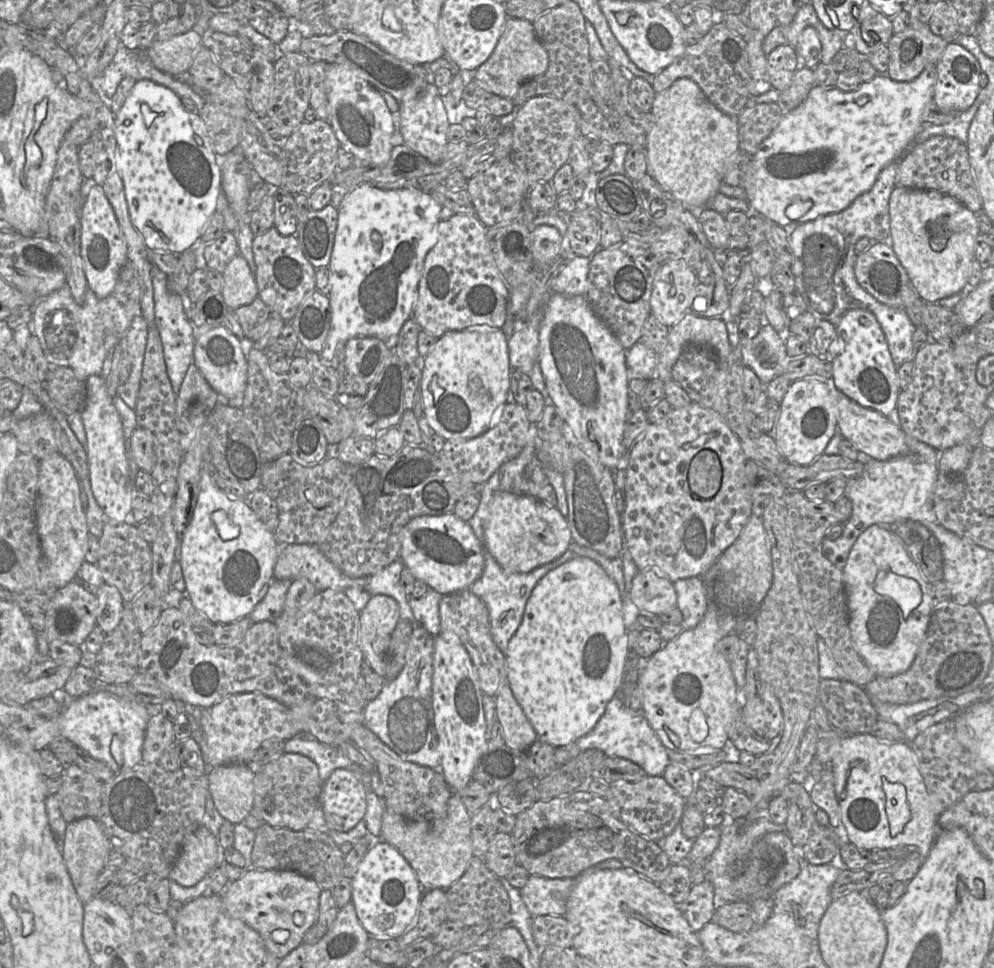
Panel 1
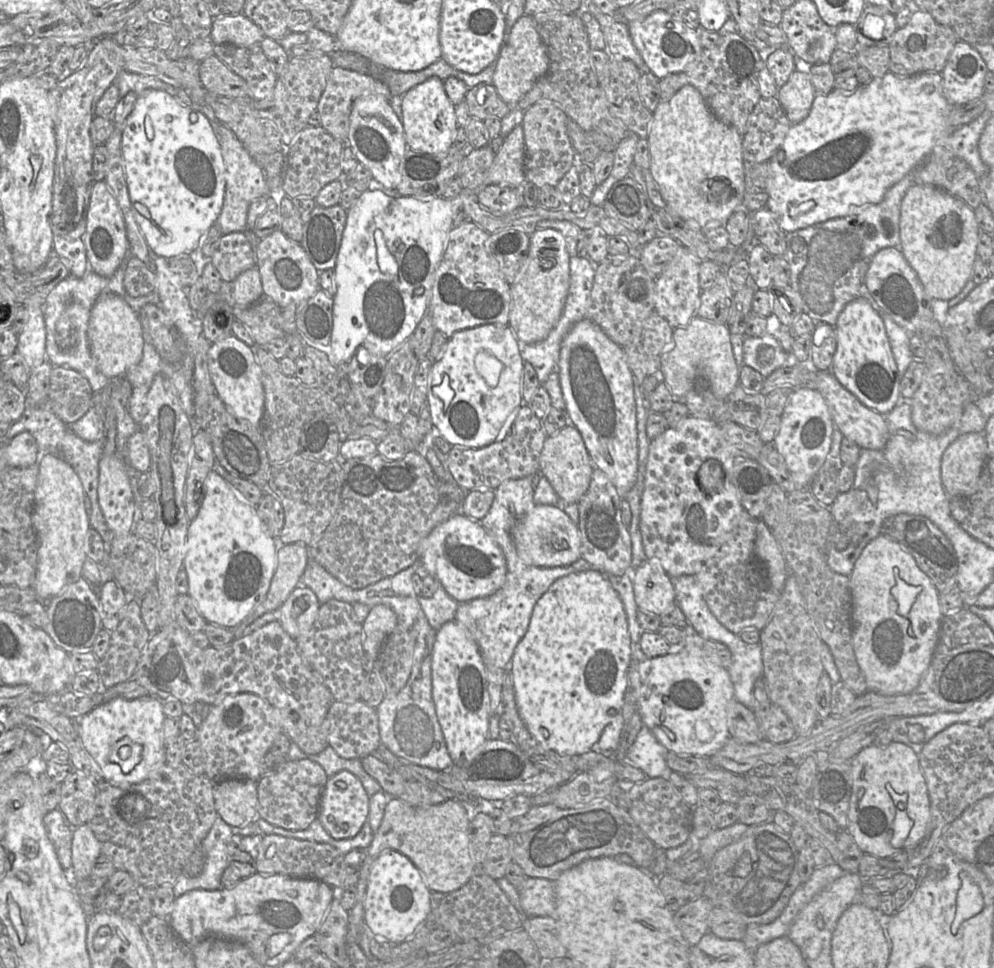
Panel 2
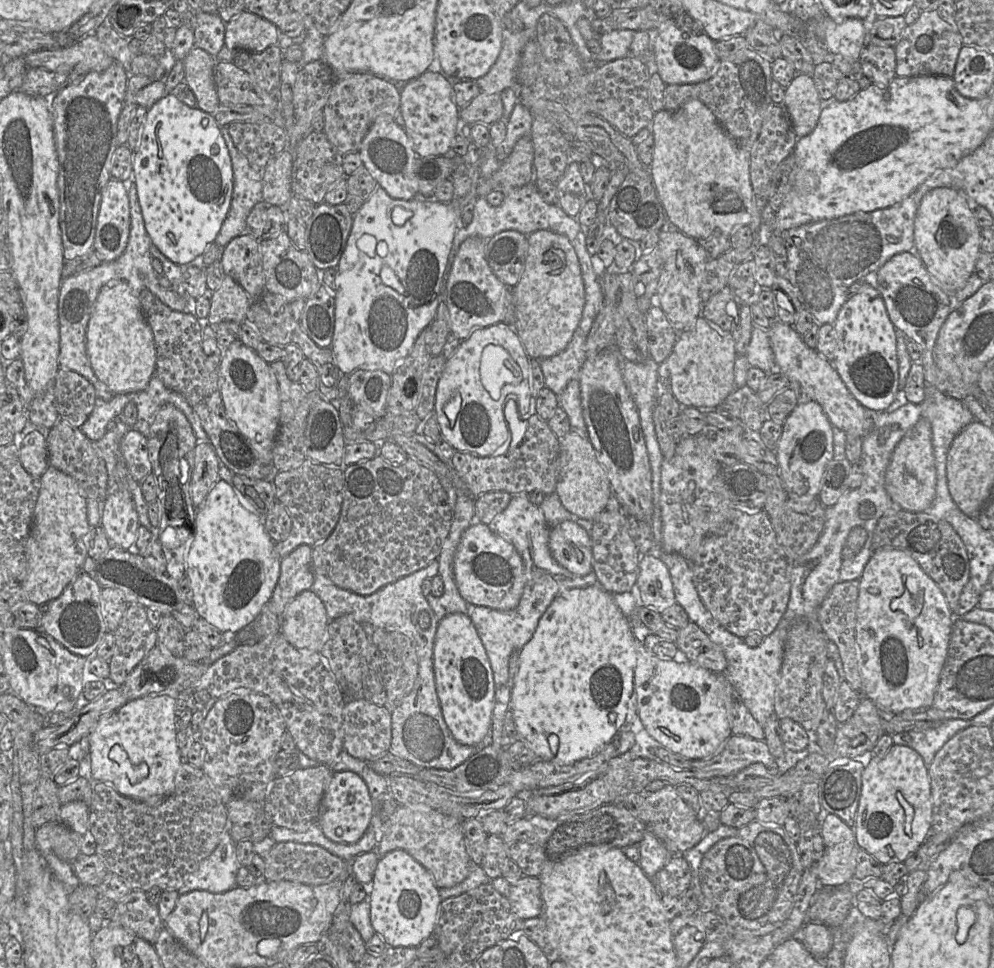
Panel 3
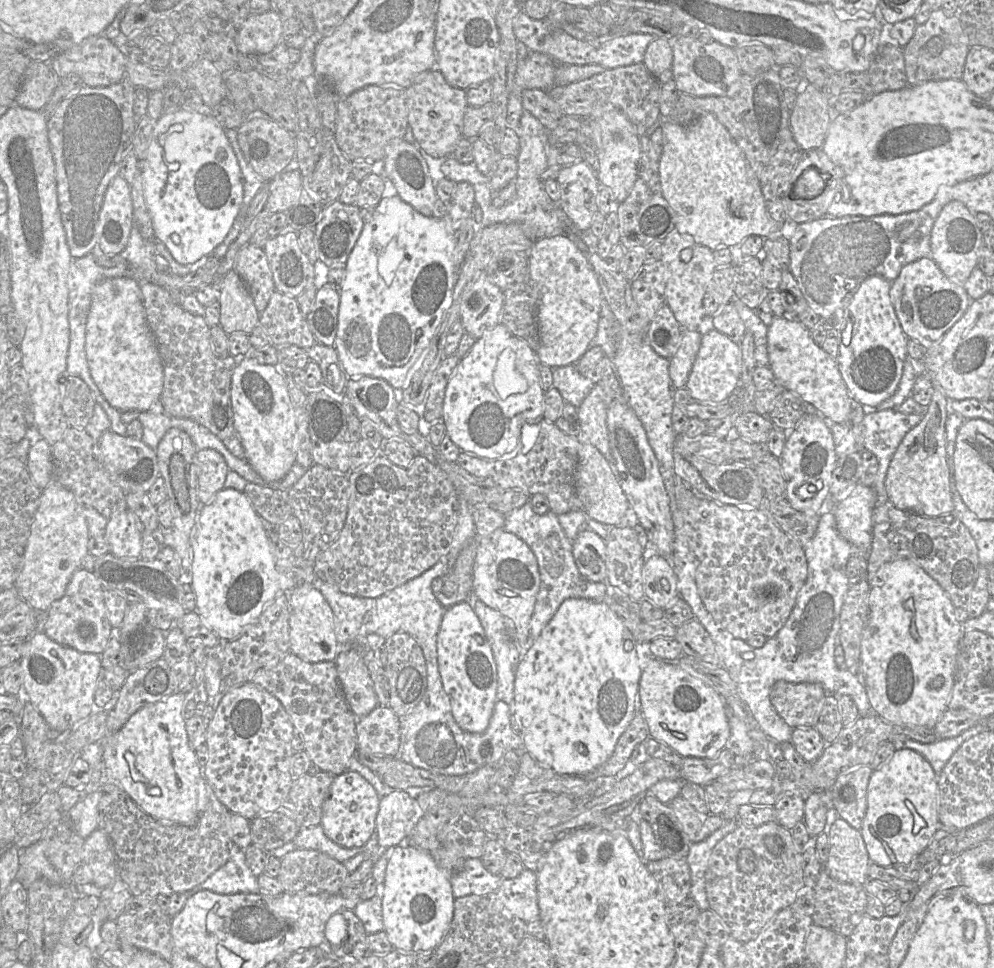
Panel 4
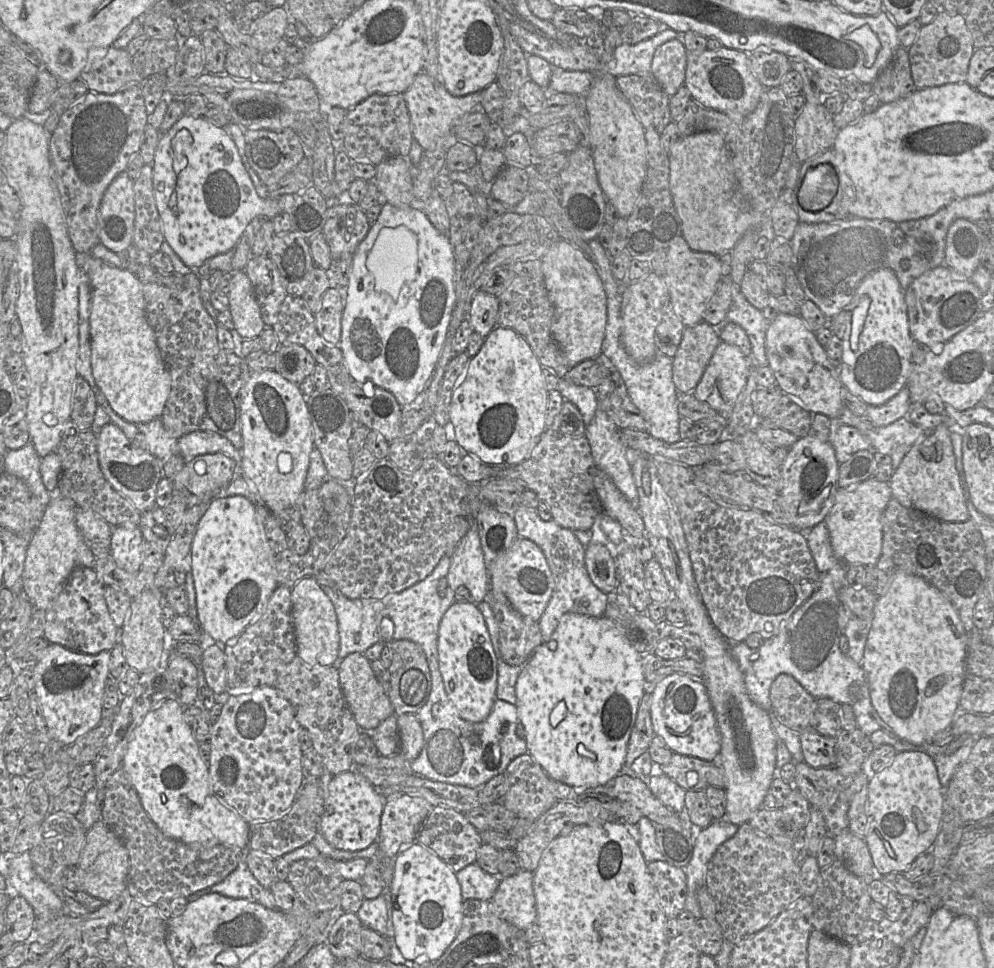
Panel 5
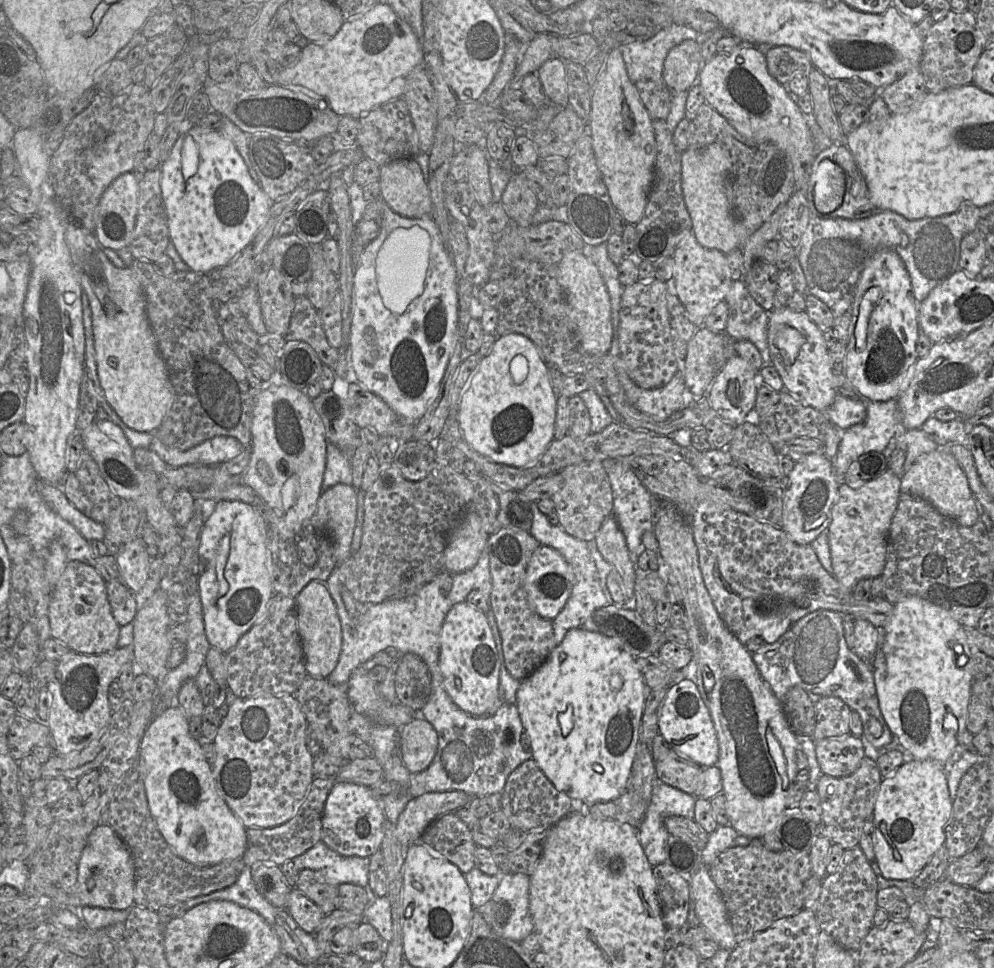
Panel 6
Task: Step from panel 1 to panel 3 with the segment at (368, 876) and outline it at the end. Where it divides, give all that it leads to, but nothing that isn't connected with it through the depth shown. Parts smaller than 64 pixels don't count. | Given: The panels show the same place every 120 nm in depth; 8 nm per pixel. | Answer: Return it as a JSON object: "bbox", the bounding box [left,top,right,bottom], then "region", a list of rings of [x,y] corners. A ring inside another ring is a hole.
{"bbox":[370,849,442,947],"region":[[[402,849],[381,856],[372,879],[370,920],[388,946],[415,947],[433,935],[442,899],[429,871]]]}

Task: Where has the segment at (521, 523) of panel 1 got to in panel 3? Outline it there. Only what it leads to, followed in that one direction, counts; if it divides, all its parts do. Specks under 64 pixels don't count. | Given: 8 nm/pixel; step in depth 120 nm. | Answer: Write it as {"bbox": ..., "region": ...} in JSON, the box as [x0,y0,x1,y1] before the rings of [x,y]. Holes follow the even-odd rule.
{"bbox":[549,520,592,575],"region":[[[566,520],[550,526],[549,549],[554,560],[576,575],[587,575],[592,568],[590,534],[578,523]]]}

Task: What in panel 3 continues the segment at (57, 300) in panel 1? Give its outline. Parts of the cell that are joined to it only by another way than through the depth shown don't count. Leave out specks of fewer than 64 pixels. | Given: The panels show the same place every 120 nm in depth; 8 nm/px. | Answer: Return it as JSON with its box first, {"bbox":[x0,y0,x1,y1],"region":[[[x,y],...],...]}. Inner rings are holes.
{"bbox":[58,182,195,401],"region":[[[133,182],[128,184],[128,197],[130,207],[130,233],[126,249],[119,258],[112,262],[102,263],[99,266],[83,271],[79,274],[63,279],[58,300],[58,317],[60,328],[60,351],[58,365],[60,370],[74,371],[87,379],[94,387],[97,398],[110,401],[115,395],[94,374],[87,354],[86,331],[99,291],[106,285],[125,281],[140,295],[144,289],[151,291],[163,304],[178,312],[195,314],[195,300],[191,296],[180,296],[172,289],[162,287],[159,276],[151,265],[152,255],[151,239],[145,229],[145,224],[139,204],[137,190]]]}

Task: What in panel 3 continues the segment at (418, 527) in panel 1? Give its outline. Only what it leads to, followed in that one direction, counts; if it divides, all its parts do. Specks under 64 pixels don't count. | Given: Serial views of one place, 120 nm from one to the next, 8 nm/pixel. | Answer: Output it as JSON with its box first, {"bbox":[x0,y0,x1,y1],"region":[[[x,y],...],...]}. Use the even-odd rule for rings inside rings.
{"bbox":[453,522,525,611],"region":[[[474,522],[463,532],[453,559],[453,573],[460,595],[469,604],[509,611],[519,604],[523,594],[525,572],[521,556],[510,542],[482,522]]]}

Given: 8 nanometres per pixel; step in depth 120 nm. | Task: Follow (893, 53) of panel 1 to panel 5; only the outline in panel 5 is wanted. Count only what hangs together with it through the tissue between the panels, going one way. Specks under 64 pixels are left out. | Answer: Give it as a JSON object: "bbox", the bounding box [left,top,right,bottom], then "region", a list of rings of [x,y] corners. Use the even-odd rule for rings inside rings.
{"bbox":[907,11,975,89],"region":[[[940,11],[931,23],[922,25],[907,51],[914,85],[916,89],[924,89],[965,82],[975,47],[965,17],[961,14],[950,15]]]}

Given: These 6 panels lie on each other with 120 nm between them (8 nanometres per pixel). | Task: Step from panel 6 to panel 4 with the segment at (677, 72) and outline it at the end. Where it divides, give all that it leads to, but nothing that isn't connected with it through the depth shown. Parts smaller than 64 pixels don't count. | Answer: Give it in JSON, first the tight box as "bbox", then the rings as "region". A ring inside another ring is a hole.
{"bbox":[643,38,673,83],"region":[[[656,38],[647,46],[643,64],[659,83],[673,80],[673,50],[668,39]]]}

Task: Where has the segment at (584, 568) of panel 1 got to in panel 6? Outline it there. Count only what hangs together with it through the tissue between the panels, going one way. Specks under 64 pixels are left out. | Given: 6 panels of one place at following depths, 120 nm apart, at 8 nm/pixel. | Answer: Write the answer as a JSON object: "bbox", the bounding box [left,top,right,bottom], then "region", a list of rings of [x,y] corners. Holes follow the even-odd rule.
{"bbox":[515,628,646,805],"region":[[[581,628],[570,629],[562,642],[552,649],[546,660],[530,676],[521,681],[517,690],[515,705],[520,714],[524,731],[531,742],[532,758],[557,790],[564,792],[575,801],[584,802],[586,805],[612,801],[624,793],[639,744],[645,692],[646,685],[637,667],[636,659],[626,651],[623,643],[617,638],[605,636],[598,631],[588,631]]]}

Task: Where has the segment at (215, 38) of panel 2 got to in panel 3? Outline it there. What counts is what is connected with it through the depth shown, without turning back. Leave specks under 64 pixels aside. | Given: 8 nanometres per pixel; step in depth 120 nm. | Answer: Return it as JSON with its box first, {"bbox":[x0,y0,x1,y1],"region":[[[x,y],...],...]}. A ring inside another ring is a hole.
{"bbox":[224,10,279,52],"region":[[[246,10],[225,24],[224,47],[229,50],[262,52],[278,44],[279,38],[276,25]]]}

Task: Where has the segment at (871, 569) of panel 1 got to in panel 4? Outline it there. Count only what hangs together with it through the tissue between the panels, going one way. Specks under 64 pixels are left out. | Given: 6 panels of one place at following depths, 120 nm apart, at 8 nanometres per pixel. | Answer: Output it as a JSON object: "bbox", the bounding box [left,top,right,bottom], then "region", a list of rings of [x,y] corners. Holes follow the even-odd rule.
{"bbox":[859,559,964,730],"region":[[[899,559],[882,565],[875,573],[868,605],[859,676],[873,713],[912,730],[934,730],[948,709],[964,633],[950,598],[919,565]]]}

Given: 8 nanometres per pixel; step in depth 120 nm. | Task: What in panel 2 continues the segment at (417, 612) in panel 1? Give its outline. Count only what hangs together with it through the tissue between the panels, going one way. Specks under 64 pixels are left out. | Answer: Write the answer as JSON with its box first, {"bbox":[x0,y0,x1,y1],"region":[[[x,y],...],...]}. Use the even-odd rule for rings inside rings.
{"bbox":[418,581,459,630],"region":[[[436,581],[436,591],[431,598],[418,596],[418,602],[431,627],[438,630],[446,622],[453,620],[459,602],[445,591],[440,582]]]}

